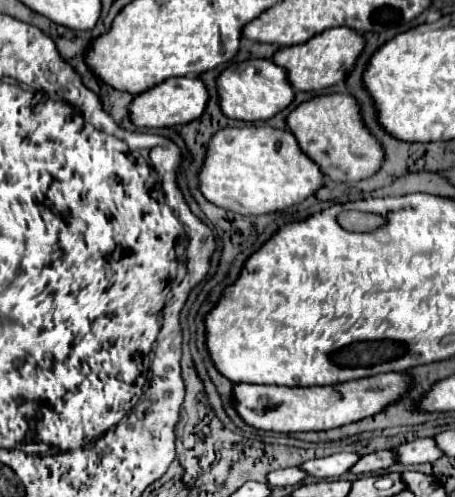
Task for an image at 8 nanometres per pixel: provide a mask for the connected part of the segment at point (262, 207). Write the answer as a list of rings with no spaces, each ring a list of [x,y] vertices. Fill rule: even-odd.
[[[245,126],[223,128],[211,138],[199,180],[201,192],[209,202],[237,214],[263,216],[285,210],[291,204],[301,204],[323,188],[325,176],[321,176],[321,168],[297,148],[297,138],[289,130]]]

